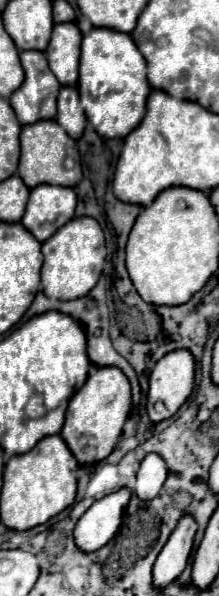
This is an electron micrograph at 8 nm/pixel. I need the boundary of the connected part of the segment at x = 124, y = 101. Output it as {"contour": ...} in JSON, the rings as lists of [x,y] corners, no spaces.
{"contour":[[[91,28],[81,42],[81,62],[77,81],[79,106],[87,116],[85,128],[91,124],[99,136],[123,138],[145,112],[145,102],[151,92],[147,82],[145,60],[135,46],[131,34],[111,28]]]}

